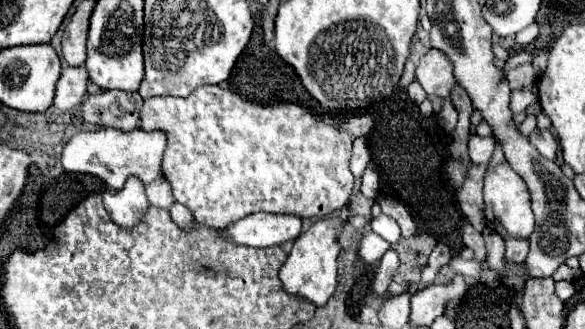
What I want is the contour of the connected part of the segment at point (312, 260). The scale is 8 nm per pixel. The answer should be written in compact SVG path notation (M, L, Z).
M340 216L322 218L294 240L294 248L280 270L280 280L290 294L308 298L316 306L324 306L330 300L338 284L338 254L342 250L342 246L338 244L338 236L344 226L346 222Z

